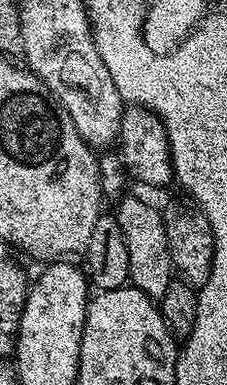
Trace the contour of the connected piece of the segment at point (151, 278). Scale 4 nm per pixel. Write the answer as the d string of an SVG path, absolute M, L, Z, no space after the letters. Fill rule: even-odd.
M128 194L119 200L114 208L115 220L121 225L121 233L125 237L125 249L129 252L130 286L143 290L151 300L163 298L165 289L173 278L169 241L165 237L162 210L157 206L150 207L143 199Z

